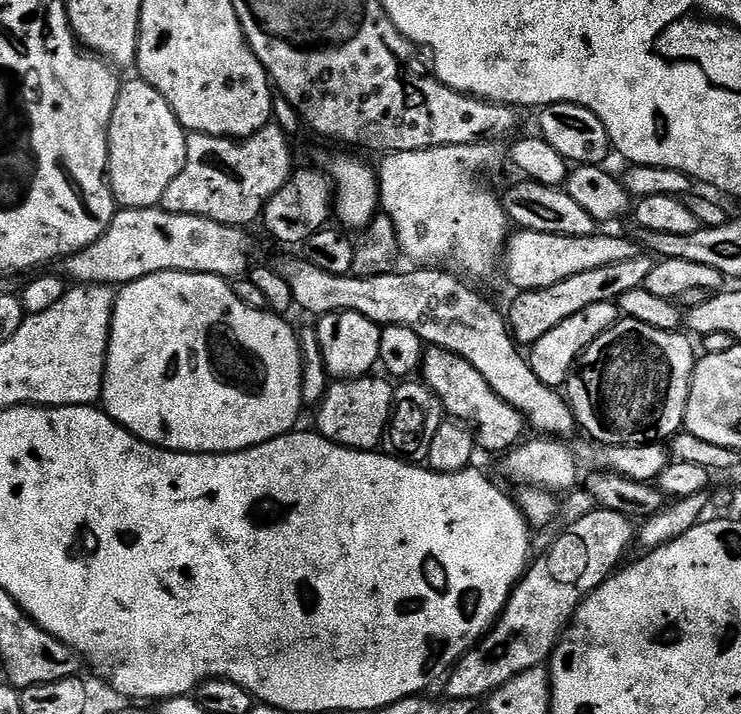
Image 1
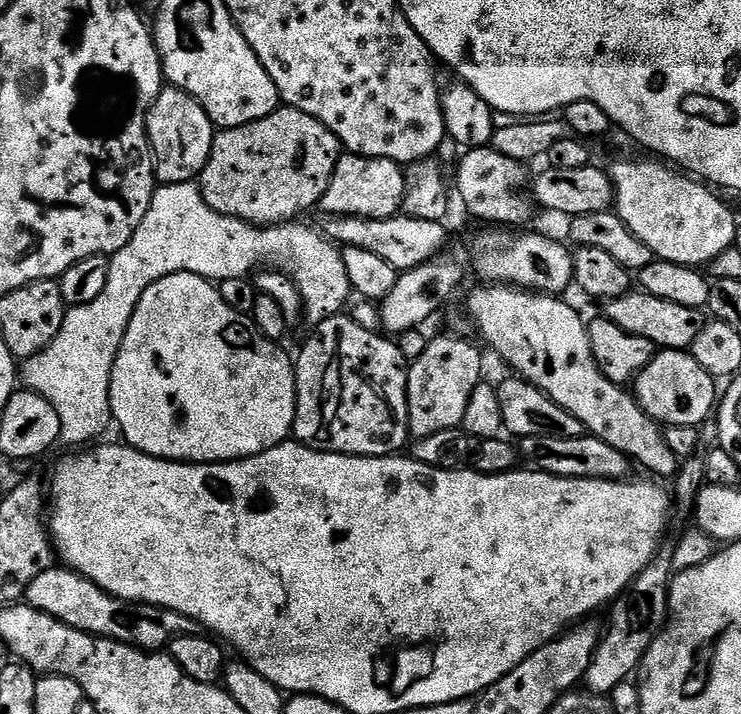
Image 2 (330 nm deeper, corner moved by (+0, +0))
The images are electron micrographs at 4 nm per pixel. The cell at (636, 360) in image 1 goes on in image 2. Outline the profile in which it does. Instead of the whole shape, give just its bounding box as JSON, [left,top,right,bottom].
[634,348,718,426]

